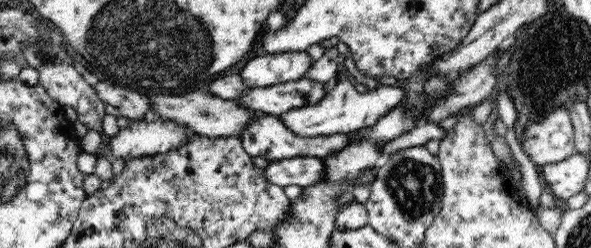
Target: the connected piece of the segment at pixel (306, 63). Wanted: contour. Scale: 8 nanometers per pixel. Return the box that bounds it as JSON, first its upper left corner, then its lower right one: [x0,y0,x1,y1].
[237,51,313,88]

